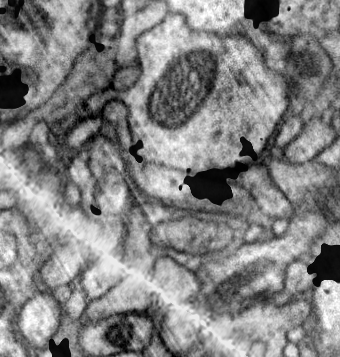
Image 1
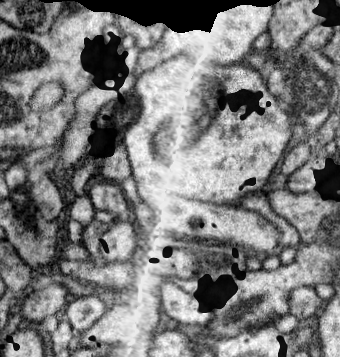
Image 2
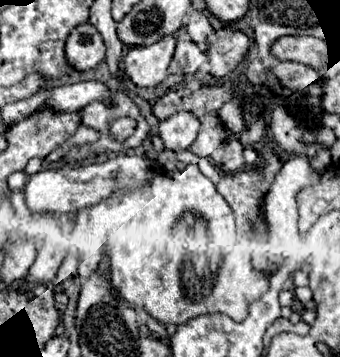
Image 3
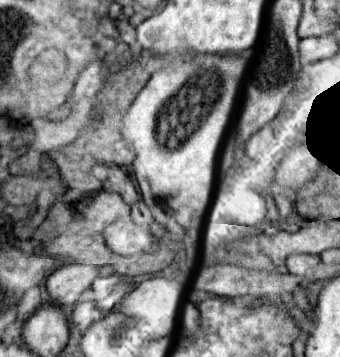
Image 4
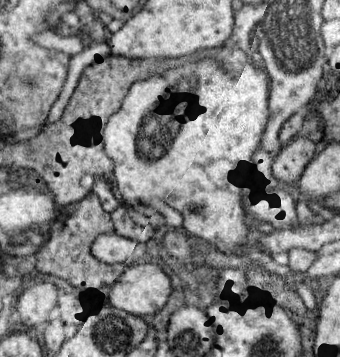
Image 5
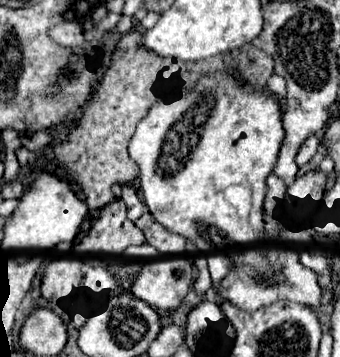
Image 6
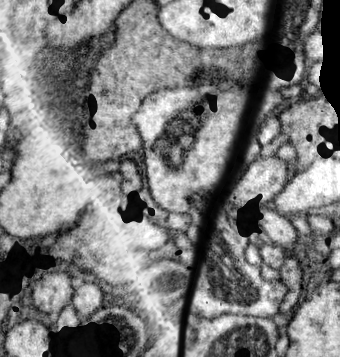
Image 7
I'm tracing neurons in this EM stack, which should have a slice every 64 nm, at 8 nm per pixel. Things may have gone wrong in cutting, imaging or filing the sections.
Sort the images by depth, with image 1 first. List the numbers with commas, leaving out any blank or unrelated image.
1, 2, 3, 4, 5, 6, 7

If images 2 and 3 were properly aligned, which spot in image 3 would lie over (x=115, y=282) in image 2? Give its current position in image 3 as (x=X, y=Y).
(x=169, y=102)

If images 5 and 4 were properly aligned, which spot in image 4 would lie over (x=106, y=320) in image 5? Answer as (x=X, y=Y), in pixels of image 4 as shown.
(x=123, y=325)

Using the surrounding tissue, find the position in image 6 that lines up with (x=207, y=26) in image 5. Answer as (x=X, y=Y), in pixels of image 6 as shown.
(x=236, y=25)

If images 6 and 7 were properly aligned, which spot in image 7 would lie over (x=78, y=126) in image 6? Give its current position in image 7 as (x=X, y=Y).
(x=77, y=96)

